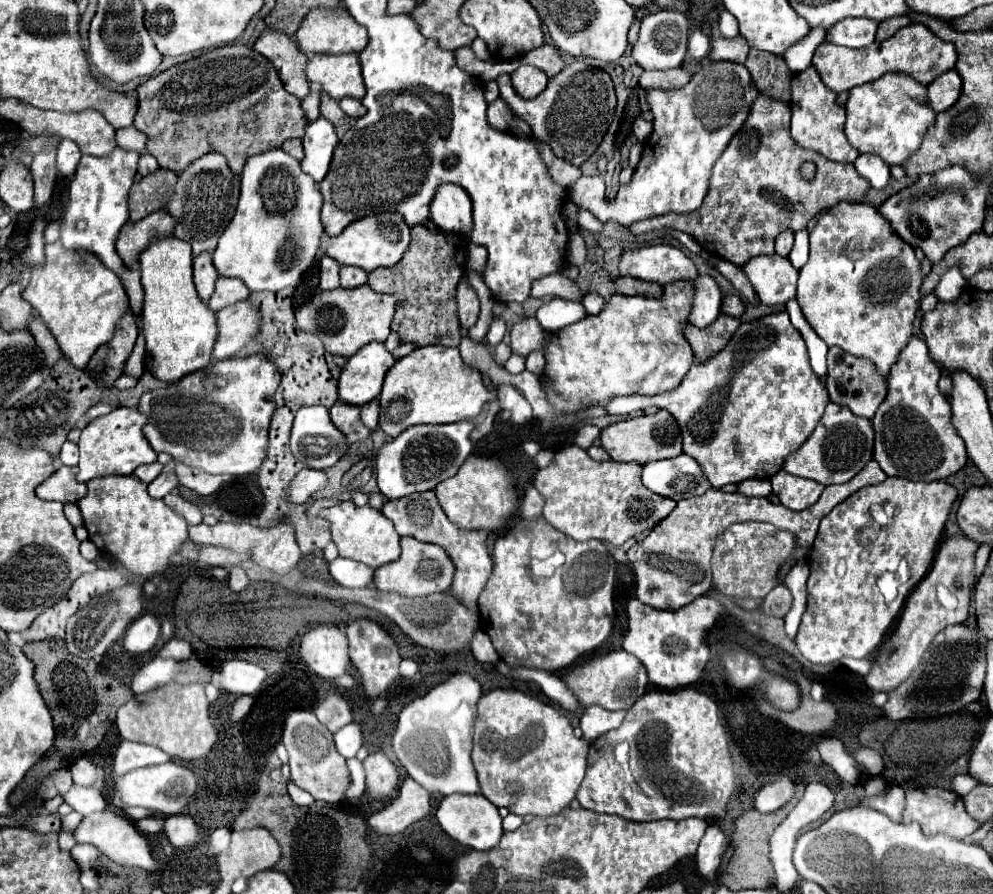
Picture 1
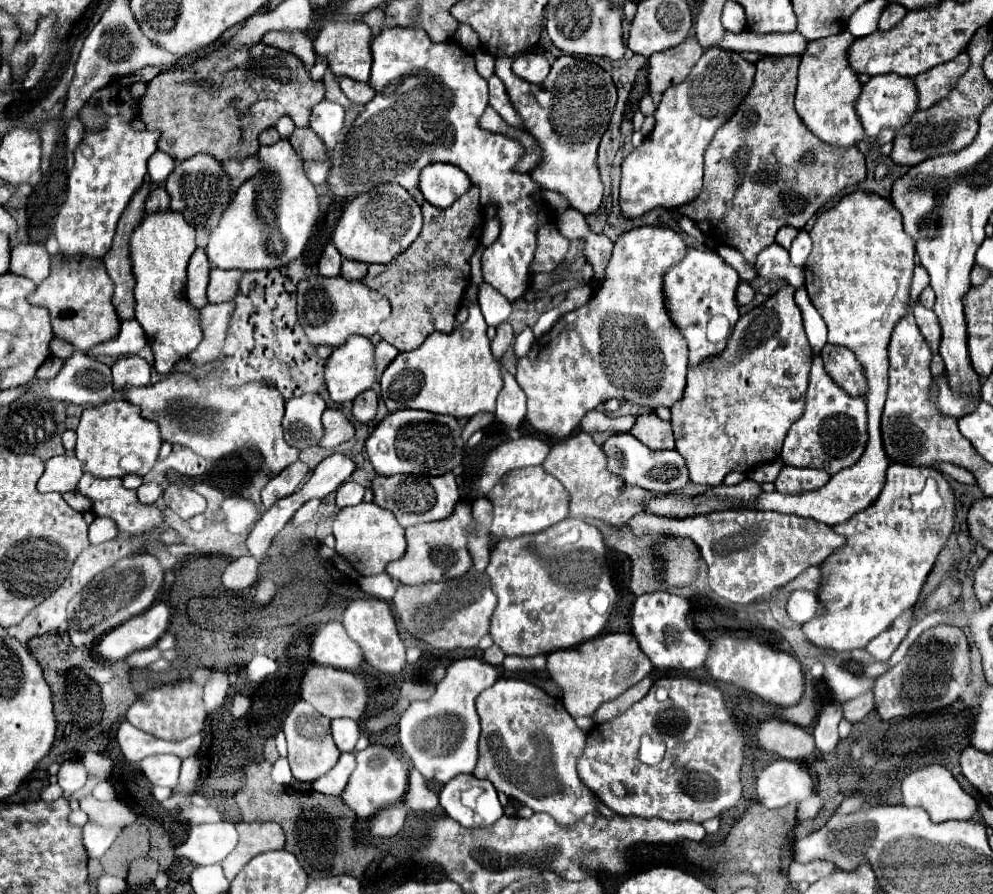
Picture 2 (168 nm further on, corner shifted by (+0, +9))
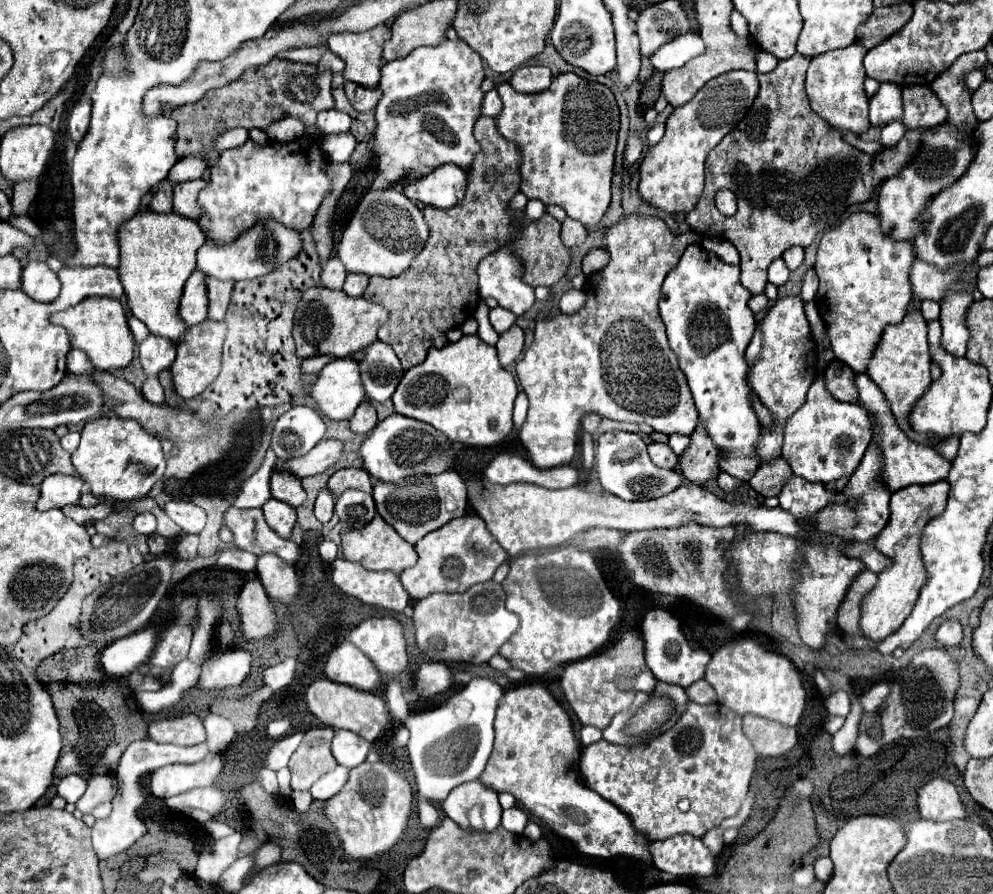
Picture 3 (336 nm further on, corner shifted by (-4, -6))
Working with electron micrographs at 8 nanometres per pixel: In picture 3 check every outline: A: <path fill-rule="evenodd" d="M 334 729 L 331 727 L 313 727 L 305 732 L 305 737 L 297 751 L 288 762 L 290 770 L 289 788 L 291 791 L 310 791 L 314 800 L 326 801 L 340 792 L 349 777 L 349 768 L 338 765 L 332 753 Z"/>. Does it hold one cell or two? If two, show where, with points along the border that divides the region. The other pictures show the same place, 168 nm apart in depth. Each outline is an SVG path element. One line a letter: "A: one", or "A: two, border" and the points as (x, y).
A: two, border (337, 764), (333, 769), (321, 775), (310, 786), (310, 790)

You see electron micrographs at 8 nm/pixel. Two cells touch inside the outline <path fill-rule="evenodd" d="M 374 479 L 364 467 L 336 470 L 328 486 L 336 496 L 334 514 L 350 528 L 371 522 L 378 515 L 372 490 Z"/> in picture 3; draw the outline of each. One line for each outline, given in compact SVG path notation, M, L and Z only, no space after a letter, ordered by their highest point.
M364 467L360 469L344 468L333 473L330 480L328 480L328 486L333 491L333 495L338 497L350 489L372 493L374 481L369 472L364 470Z
M350 489L336 497L334 514L341 522L352 528L355 524L367 525L378 512L372 493Z

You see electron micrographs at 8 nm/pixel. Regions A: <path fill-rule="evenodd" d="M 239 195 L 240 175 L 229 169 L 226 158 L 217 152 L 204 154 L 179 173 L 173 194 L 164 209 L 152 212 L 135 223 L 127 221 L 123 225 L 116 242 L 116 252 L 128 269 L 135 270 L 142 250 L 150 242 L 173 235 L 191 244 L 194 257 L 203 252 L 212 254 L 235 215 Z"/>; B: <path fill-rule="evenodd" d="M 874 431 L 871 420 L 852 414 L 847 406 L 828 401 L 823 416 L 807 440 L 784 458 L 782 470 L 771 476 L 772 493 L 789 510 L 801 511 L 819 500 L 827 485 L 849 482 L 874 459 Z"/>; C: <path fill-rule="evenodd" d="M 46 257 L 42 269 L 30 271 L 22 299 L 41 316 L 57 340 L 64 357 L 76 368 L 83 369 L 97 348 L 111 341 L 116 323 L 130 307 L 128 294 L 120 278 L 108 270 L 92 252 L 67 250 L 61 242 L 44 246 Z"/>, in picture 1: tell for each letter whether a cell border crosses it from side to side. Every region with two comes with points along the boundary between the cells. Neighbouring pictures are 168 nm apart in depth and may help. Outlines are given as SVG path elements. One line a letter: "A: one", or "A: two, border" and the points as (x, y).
A: two, border (165, 208), (175, 221), (172, 234)
B: two, border (782, 470), (784, 469), (793, 475), (814, 479), (825, 485)
C: one

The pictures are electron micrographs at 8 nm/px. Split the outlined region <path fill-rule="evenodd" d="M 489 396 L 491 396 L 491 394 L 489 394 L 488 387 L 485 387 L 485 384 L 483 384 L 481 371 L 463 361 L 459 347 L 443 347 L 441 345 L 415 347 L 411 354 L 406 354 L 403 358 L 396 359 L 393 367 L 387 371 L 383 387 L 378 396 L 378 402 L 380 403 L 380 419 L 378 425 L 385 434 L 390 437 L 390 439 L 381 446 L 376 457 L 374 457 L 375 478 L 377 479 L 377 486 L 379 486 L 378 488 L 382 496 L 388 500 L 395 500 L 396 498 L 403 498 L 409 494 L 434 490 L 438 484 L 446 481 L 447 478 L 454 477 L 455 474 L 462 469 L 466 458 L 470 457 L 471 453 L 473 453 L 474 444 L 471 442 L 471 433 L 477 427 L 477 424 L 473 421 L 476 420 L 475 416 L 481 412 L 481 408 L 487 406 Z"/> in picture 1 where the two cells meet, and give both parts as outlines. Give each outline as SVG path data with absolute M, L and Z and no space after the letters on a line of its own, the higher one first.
M429 345L415 347L411 354L406 354L401 359L396 359L393 367L387 371L383 387L378 396L380 403L379 426L390 439L401 434L409 426L416 424L448 424L462 420L475 421L475 416L481 408L487 406L489 390L483 384L482 373L473 365L465 363L459 347L443 347Z
M470 420L448 424L416 424L389 439L374 457L375 478L382 496L395 500L434 490L447 478L454 477L462 469L466 458L473 453L471 433L476 427L477 424Z

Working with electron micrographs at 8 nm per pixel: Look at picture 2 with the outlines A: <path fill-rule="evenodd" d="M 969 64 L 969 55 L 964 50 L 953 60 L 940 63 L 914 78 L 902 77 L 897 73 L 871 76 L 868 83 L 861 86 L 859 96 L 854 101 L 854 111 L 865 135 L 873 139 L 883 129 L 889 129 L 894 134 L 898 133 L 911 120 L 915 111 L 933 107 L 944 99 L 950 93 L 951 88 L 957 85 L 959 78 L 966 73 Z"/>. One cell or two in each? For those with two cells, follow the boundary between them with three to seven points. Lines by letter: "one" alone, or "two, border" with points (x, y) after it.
A: two, border (913, 78), (918, 98), (918, 109)

